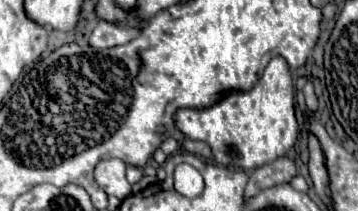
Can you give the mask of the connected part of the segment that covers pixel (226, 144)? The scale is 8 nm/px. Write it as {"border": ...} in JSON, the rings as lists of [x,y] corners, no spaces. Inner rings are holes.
{"border":[[[275,56],[251,90],[229,90],[209,108],[181,108],[175,112],[175,126],[191,140],[203,140],[223,166],[255,170],[273,158],[283,156],[299,136],[295,118],[295,86],[291,68],[283,56]]]}

